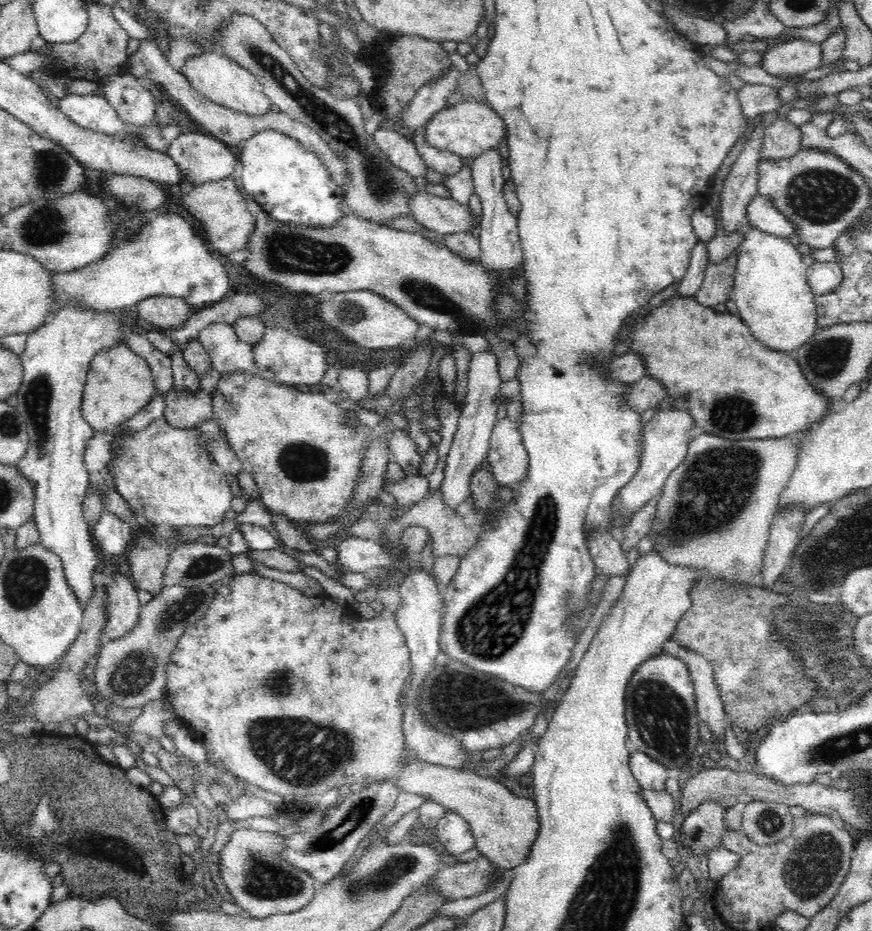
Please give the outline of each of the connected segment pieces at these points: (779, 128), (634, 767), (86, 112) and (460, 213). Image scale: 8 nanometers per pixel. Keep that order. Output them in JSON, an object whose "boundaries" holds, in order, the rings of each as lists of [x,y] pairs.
{"boundaries":[[[[785,117],[778,118],[764,130],[762,159],[785,159],[802,148],[802,131]]],[[[631,747],[629,765],[634,778],[644,789],[654,789],[656,791],[666,791],[664,783],[672,774],[664,764],[654,760],[646,751]]],[[[70,93],[60,98],[59,109],[74,124],[108,136],[120,136],[127,127],[116,109],[99,95],[78,95]]],[[[424,190],[408,198],[411,217],[426,229],[439,234],[474,232],[474,216],[468,204],[460,204],[453,197],[442,197]]]]}

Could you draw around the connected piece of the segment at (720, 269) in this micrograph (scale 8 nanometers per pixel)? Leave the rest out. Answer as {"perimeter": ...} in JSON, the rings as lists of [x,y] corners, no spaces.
{"perimeter":[[[738,247],[719,264],[708,262],[706,274],[700,290],[696,293],[698,303],[707,307],[724,304],[733,291],[735,260],[738,255]]]}

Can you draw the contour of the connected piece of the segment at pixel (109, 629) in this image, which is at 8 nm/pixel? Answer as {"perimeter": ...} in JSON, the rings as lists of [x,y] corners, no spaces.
{"perimeter":[[[121,571],[115,576],[115,581],[105,585],[108,593],[108,606],[106,606],[106,628],[103,638],[105,641],[116,641],[124,638],[140,620],[142,604],[138,599],[136,584],[127,572]]]}

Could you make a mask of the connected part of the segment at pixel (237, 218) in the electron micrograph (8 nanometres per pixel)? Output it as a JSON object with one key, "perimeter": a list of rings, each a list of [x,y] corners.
{"perimeter":[[[232,176],[185,189],[181,205],[200,224],[200,233],[208,241],[210,249],[214,249],[218,255],[228,255],[248,246],[248,240],[256,228],[256,217],[248,209],[248,196],[238,188]]]}

